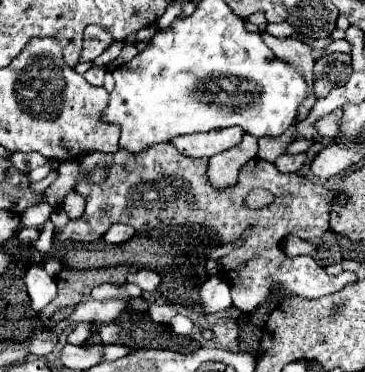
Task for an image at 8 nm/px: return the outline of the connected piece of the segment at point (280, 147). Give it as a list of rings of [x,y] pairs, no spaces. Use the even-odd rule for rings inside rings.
[[[291,127],[289,131],[285,131],[279,139],[265,139],[265,141],[259,141],[259,155],[261,159],[269,161],[269,163],[275,163],[277,157],[285,155],[287,151],[287,145],[293,143],[293,135],[295,135],[295,129]]]

